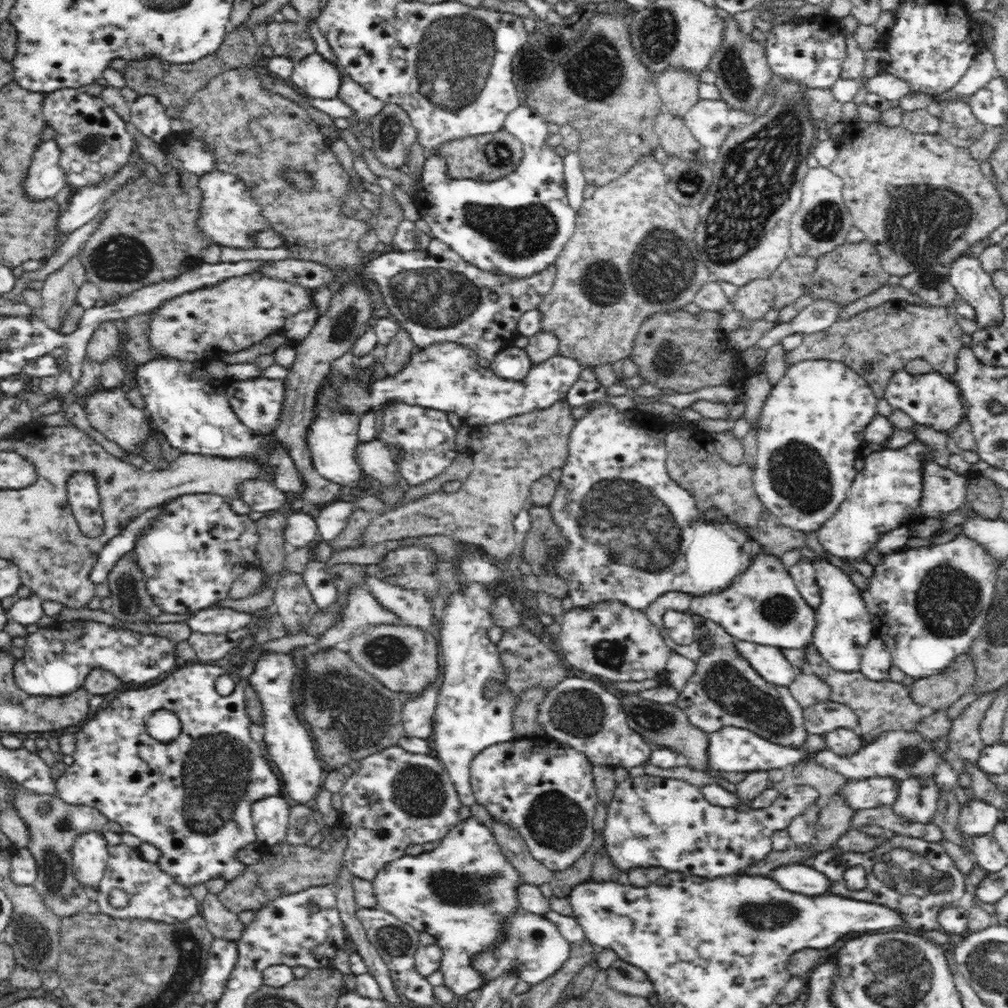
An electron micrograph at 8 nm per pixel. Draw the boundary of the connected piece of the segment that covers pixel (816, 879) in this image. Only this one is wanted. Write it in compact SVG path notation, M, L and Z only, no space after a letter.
M798 864L780 868L770 874L770 878L777 880L788 892L802 894L810 898L834 895L834 880L824 872L819 872L809 864Z

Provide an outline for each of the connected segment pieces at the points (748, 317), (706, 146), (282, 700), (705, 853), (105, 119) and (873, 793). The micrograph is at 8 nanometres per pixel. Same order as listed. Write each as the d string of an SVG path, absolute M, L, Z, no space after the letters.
M769 279L754 280L738 289L736 302L730 307L742 312L741 326L763 318L774 302L775 286Z
M699 99L698 103L681 117L692 136L701 144L702 157L709 163L719 156L719 148L730 132L730 110L721 99Z
M264 652L256 663L256 670L250 676L249 684L256 689L262 699L262 707L266 715L262 743L266 755L270 756L270 760L276 766L275 771L280 772L284 794L290 800L298 802L298 805L312 805L312 798L322 787L324 772L316 760L316 752L312 748L312 740L308 732L294 714L292 701L295 696L292 680L296 678L295 672L296 668L289 655Z
M650 775L628 777L619 782L612 804L607 808L603 838L603 852L612 865L614 873L623 879L637 869L660 868L666 872L696 876L714 880L723 877L749 875L758 863L766 860L772 852L771 836L780 829L786 829L790 821L806 805L816 802L819 793L807 786L790 786L774 801L772 806L762 810L724 808L710 804L698 787L678 779L663 779Z
M62 88L48 93L44 102L47 122L58 133L55 139L63 149L63 168L78 191L106 187L132 164L134 136L100 95L90 95L83 88Z
M889 778L850 780L838 787L838 797L852 811L891 805L899 784Z

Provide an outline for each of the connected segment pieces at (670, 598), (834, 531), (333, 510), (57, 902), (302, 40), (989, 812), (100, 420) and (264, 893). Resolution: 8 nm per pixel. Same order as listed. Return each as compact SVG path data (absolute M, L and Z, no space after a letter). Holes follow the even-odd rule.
M669 593L662 596L648 611L645 611L646 617L661 631L664 631L665 628L663 622L665 613L670 610L687 613L694 622L694 640L690 644L682 646L670 637L665 639L667 646L674 653L686 656L697 665L695 674L681 688L676 706L686 713L692 726L702 730L707 735L718 732L725 727L746 728L757 736L776 741L778 744L802 746L808 735L804 727L804 708L794 698L790 689L779 684L772 684L762 677L739 651L739 640L726 632L720 624L694 613L692 604L693 598L690 595ZM708 635L715 637L716 652L724 652L722 656L714 653L709 656L702 655L697 642L702 636ZM712 672L716 676L710 676L710 680L706 680L708 674L712 674ZM704 713L710 713L710 716L705 718Z
M922 442L910 444L903 448L876 449L864 455L865 466L856 476L856 482L852 484L850 498L842 504L834 518L830 518L824 526L816 531L816 538L820 546L834 556L839 556L843 560L864 559L878 536L885 532L896 530L901 524L901 518L917 507L919 494L921 493L921 474L919 474L919 458L928 453L932 457L932 450Z
M334 501L325 504L315 518L318 523L320 538L335 541L347 530L353 503L348 501Z
M25 791L18 794L16 802L18 814L26 819L26 823L32 827L32 842L28 848L36 855L40 871L35 884L38 891L44 895L44 900L52 911L59 917L67 917L74 913L84 911L91 902L88 896L88 886L84 885L74 866L72 848L74 839L83 832L96 829L100 831L110 819L102 811L86 806L71 805L61 798L51 796L38 796Z
M285 21L284 23L272 22L267 27L267 44L273 48L275 55L289 56L293 60L302 60L317 54L317 48L312 40L308 29L305 24L302 23L290 23Z
M972 800L961 808L957 818L957 831L962 839L964 854L974 857L974 840L993 834L998 822L1001 822L1002 809L986 804L981 800Z
M98 392L89 396L86 409L90 424L131 454L147 433L144 409L134 406L124 392Z
M346 831L343 835L343 838L336 844L331 844L327 851L309 845L292 846L286 842L260 845L258 858L252 860L252 865L246 867L242 874L228 880L219 892L220 901L235 913L258 911L282 896L296 894L312 887L332 885L340 870L344 851L348 848Z

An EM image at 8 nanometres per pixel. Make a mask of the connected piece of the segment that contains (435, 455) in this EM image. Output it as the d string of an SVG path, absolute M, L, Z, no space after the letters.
M394 400L385 407L381 418L383 431L380 434L380 441L386 448L397 452L397 462L409 484L416 485L434 479L444 472L458 455L455 443L456 429L444 411Z

